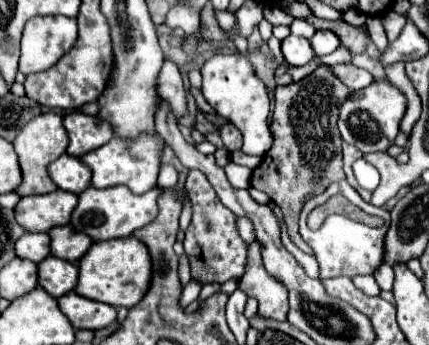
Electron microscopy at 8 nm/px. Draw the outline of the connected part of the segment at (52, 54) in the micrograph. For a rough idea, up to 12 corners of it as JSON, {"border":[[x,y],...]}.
{"border":[[37,16],[23,28],[19,70],[43,72],[77,40],[77,20]]}

